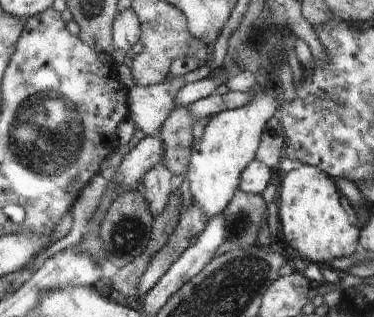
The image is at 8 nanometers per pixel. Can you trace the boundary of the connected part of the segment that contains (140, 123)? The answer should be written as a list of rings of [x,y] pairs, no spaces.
[[[161,83],[156,85],[135,85],[130,92],[132,119],[136,127],[146,136],[160,136],[162,124],[169,112],[175,108],[175,94],[161,94]]]

